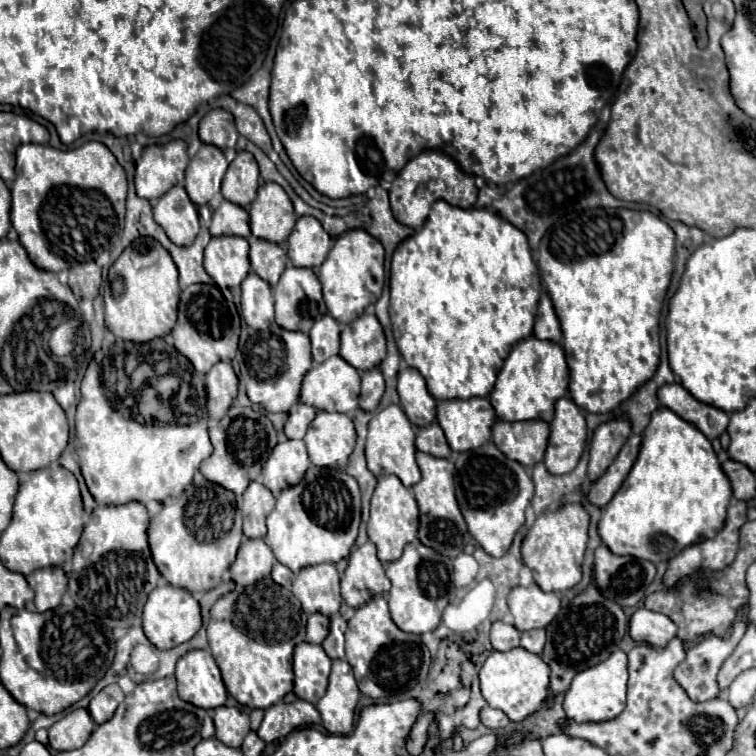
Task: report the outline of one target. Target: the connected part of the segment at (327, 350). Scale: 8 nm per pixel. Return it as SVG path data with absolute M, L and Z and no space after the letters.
M323 315L309 331L309 337L315 363L323 363L339 353L339 323L331 315Z

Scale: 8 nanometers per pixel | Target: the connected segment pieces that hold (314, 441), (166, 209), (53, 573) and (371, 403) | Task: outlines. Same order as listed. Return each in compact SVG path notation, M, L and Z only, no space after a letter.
M317 411L317 417L307 429L305 445L313 465L345 469L355 447L353 421L343 413Z
M175 185L157 201L153 215L175 245L191 245L195 241L199 233L199 213L181 185Z
M43 567L27 577L31 589L35 591L35 609L49 611L61 603L67 591L67 573L61 567Z
M375 367L373 371L363 371L361 373L361 397L359 397L359 407L363 411L375 411L379 405L381 397L385 391L385 381L381 371Z

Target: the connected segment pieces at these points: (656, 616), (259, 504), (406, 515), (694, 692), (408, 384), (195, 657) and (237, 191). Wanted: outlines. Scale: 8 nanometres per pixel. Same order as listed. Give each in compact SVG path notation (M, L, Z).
M637 609L629 621L629 633L635 641L645 641L653 647L665 647L675 635L677 625L663 613Z
M253 481L243 495L243 533L253 539L265 537L265 519L273 507L275 497L271 491L265 485Z
M397 475L381 477L371 497L371 519L367 523L367 535L377 547L377 557L383 563L399 559L403 547L417 537L417 527L419 527L419 507L413 491L403 485L397 479Z
M737 621L737 623L731 625L729 635L725 635L725 637L707 635L707 637L703 637L701 641L693 643L693 645L687 649L687 657L677 665L673 677L675 677L675 681L685 689L685 693L687 693L693 701L709 701L709 699L719 697L721 689L719 689L719 683L717 683L717 673L719 673L721 665L725 663L725 659L733 653L733 649L735 649L737 643L741 641L745 629L747 629L747 625L741 623L741 621Z
M409 367L405 371L399 371L397 391L401 397L401 407L415 427L425 427L435 421L435 399L427 391L425 379L417 369Z
M193 649L183 655L177 661L175 677L177 693L183 701L201 709L215 709L225 705L227 689L209 649Z
M239 151L237 157L229 163L229 171L225 173L225 183L221 185L221 193L227 201L249 209L257 195L259 187L259 167L251 153Z

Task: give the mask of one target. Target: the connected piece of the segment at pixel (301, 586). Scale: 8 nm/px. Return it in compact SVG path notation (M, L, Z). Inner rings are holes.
M333 563L305 567L293 581L293 595L297 595L305 613L333 615L341 607L339 573Z

